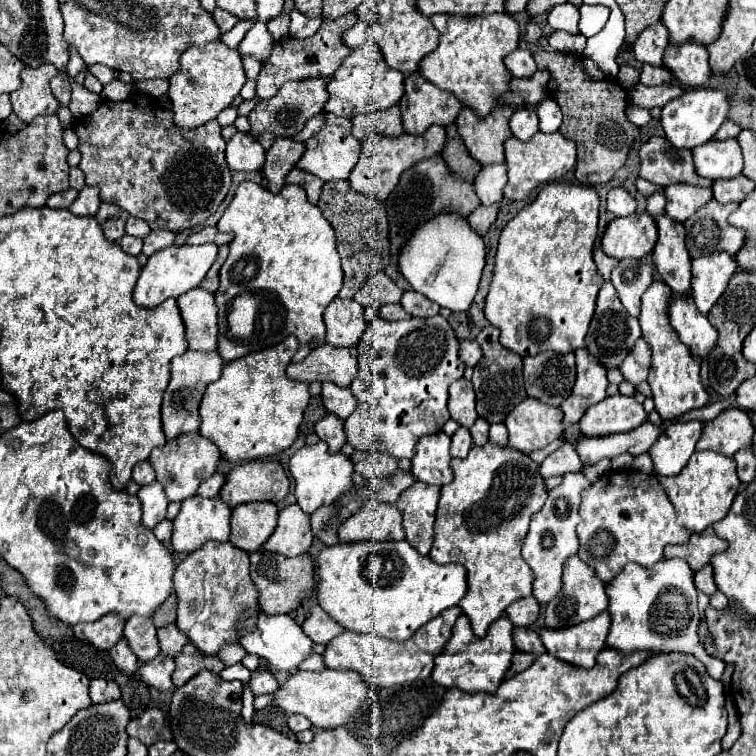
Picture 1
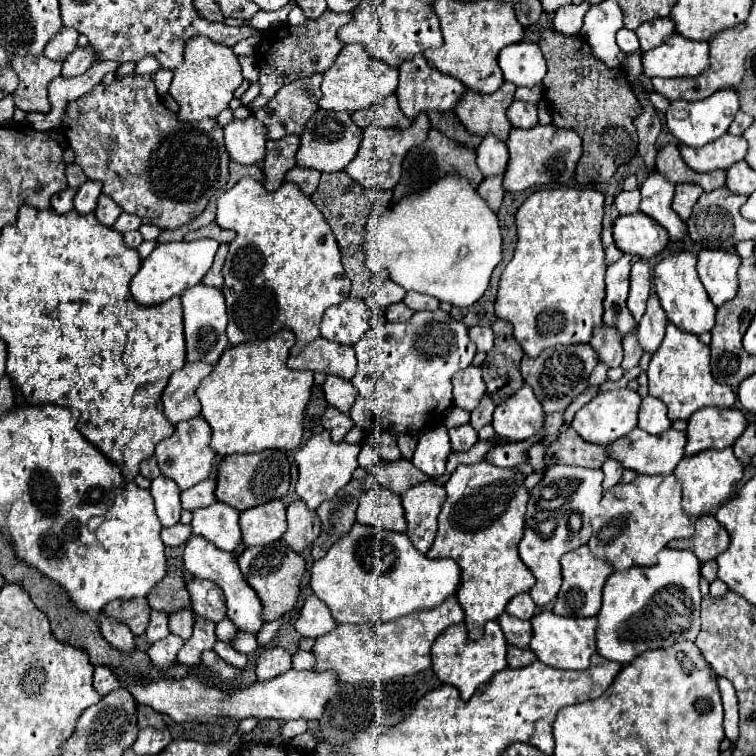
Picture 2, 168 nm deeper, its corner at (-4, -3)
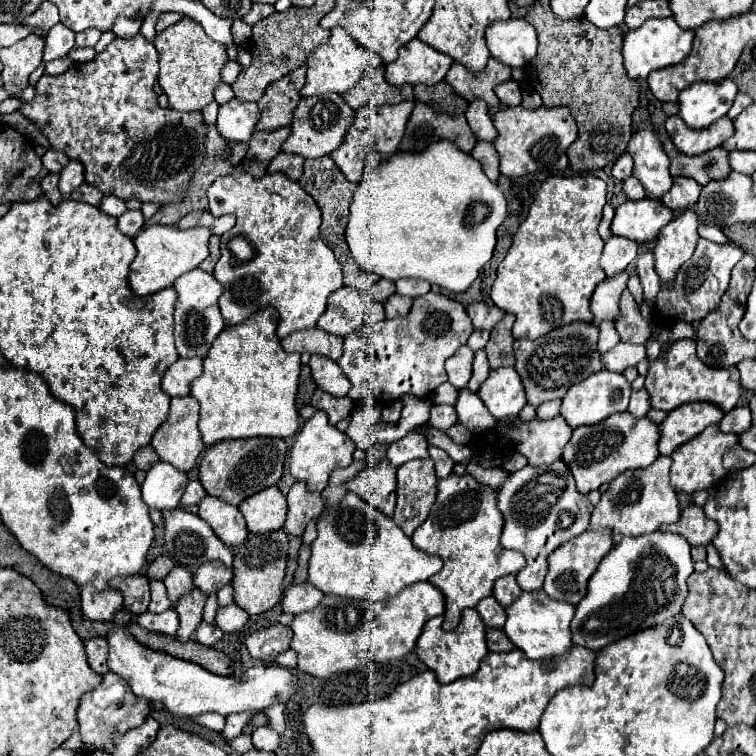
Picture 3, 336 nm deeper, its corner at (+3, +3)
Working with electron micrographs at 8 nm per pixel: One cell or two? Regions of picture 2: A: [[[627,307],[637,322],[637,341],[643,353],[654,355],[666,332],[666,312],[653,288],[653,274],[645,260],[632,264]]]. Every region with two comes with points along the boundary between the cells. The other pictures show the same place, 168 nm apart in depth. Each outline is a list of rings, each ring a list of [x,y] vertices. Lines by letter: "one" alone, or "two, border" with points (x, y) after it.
A: two, border (653, 290), (646, 301), (645, 310), (638, 322)

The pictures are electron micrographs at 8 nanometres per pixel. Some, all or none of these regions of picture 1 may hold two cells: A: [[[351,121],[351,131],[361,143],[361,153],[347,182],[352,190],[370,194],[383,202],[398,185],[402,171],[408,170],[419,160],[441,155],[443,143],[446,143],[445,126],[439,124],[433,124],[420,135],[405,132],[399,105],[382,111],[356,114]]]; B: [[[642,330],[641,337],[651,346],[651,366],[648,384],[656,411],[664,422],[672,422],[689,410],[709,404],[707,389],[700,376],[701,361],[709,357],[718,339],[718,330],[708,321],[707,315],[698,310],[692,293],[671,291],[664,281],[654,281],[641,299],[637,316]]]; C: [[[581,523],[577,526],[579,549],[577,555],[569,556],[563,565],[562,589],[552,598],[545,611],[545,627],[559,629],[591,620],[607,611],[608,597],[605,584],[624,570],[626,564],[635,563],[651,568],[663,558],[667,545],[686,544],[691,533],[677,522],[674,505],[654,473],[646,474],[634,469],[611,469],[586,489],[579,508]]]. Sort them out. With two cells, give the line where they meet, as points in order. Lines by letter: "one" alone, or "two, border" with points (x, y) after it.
A: two, border (404, 130), (397, 136), (371, 133), (360, 142)
B: two, border (671, 291), (666, 306), (669, 323), (691, 353), (700, 359)
C: two, border (577, 555), (593, 567), (597, 577), (604, 584)

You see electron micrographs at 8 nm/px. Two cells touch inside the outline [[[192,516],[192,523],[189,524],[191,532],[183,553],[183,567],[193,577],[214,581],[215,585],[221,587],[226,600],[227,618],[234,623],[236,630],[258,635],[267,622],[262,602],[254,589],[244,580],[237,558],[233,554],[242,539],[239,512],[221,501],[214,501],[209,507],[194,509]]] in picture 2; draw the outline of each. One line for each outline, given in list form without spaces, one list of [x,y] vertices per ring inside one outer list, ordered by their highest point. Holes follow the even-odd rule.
[[[214,501],[209,507],[194,509],[192,516],[190,536],[203,537],[227,552],[233,552],[241,543],[239,512],[234,507]]]
[[[189,536],[185,546],[183,553],[185,570],[191,573],[193,577],[214,581],[215,585],[221,587],[223,597],[226,600],[227,618],[231,623],[234,623],[235,629],[249,633],[249,635],[258,635],[267,622],[264,618],[262,602],[254,589],[244,580],[233,552],[217,549],[203,537]]]

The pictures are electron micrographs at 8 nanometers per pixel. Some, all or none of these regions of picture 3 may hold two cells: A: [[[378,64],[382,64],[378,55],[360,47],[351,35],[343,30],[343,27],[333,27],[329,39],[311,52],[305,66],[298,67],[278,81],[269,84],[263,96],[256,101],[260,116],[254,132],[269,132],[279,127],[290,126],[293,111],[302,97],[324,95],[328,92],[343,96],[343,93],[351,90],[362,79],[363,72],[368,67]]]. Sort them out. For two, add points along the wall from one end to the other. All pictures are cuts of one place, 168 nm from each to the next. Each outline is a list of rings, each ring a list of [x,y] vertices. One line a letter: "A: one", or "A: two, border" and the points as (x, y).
A: two, border (305, 65), (305, 80), (299, 92), (302, 96)

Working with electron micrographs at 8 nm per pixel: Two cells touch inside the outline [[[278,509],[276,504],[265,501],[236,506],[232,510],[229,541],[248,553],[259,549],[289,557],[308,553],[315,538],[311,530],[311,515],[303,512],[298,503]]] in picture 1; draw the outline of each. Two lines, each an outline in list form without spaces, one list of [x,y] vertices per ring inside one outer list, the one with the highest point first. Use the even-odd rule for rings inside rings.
[[[252,502],[233,508],[229,541],[252,553],[263,549],[278,523],[279,508],[271,502]]]
[[[298,503],[290,504],[279,511],[276,530],[263,544],[263,550],[289,557],[298,556],[308,553],[314,538],[311,515],[303,512]]]

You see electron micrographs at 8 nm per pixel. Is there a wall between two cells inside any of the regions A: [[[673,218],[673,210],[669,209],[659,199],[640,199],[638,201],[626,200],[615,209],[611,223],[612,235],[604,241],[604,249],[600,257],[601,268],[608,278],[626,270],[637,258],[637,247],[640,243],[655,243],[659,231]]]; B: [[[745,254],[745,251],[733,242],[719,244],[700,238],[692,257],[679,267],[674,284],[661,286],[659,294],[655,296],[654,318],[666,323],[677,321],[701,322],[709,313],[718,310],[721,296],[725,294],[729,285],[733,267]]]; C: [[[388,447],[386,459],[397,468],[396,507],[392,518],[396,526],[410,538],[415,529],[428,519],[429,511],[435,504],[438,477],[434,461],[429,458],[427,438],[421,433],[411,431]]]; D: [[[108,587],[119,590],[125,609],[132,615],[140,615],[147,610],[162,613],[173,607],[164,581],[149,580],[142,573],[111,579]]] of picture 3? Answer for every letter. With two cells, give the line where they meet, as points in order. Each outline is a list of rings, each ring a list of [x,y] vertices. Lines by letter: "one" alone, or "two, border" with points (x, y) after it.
A: two, border (612, 234), (626, 236), (637, 244)
B: one
C: two, border (428, 457), (411, 458), (397, 468)
D: two, border (150, 580), (150, 595), (148, 609)

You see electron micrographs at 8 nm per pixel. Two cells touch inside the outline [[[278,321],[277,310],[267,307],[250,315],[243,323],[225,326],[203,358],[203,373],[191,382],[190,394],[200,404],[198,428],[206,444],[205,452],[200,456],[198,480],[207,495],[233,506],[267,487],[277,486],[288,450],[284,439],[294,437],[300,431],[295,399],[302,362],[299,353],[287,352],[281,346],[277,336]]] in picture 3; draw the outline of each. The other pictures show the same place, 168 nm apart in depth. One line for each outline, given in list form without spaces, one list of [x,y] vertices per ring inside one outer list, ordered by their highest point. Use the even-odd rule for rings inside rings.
[[[267,307],[250,315],[243,323],[225,326],[203,358],[203,373],[191,382],[190,394],[200,404],[198,428],[206,446],[248,437],[287,439],[300,431],[300,415],[295,399],[302,362],[299,353],[287,352],[281,346],[280,337],[277,336],[278,321],[277,310]]]
[[[248,437],[218,441],[214,445],[208,445],[205,448],[205,452],[202,452],[202,456],[200,456],[198,480],[210,497],[218,497],[226,503],[238,506],[246,497],[251,497],[251,495],[267,489],[267,487],[277,486],[286,462],[288,446],[285,443],[284,439],[278,437]]]

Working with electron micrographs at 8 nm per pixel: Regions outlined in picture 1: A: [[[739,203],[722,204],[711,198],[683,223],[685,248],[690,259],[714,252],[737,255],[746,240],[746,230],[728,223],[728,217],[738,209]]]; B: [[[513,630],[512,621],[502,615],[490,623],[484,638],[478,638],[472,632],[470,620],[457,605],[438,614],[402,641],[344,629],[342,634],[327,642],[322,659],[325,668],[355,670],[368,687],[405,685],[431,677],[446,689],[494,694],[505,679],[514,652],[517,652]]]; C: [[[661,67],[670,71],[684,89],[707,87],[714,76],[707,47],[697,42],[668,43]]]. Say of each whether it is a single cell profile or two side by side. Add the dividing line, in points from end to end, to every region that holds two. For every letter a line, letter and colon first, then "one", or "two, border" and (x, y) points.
A: one
B: two, border (462, 612), (453, 623), (450, 636), (445, 642), (444, 648), (433, 659), (431, 676)
C: one

